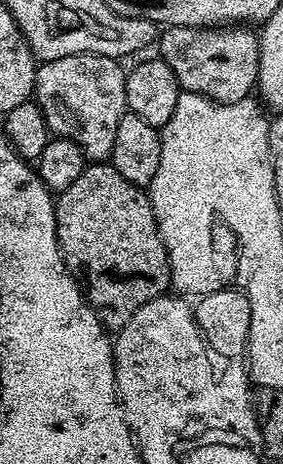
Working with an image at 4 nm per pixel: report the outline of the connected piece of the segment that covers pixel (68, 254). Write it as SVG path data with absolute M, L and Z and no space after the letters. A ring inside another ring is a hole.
M94 161L87 165L68 189L57 192L54 212L58 247L66 268L78 280L86 302L97 311L103 327L117 329L124 326L140 305L148 305L148 301L171 290L168 253L158 232L149 194L143 188L132 185L132 181L124 181L124 177L116 173L113 163Z

